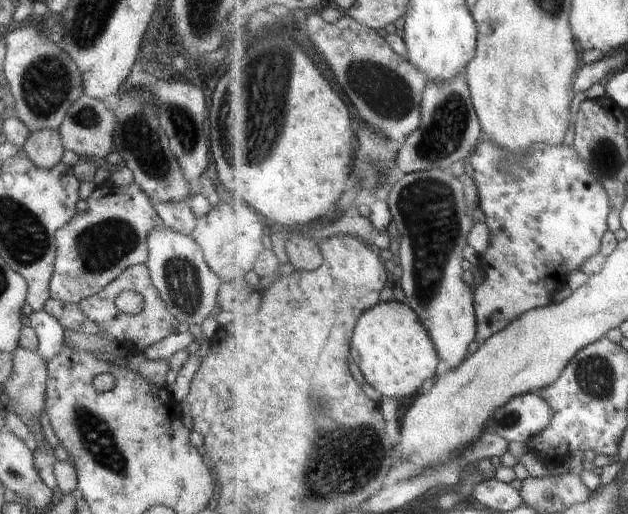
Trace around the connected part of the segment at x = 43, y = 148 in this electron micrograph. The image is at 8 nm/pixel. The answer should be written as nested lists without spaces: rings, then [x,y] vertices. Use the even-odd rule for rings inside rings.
[[[39,129],[29,132],[28,139],[25,141],[23,153],[25,153],[36,166],[50,169],[62,159],[65,151],[58,130]]]

